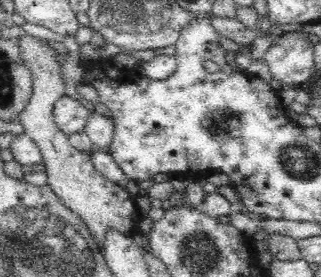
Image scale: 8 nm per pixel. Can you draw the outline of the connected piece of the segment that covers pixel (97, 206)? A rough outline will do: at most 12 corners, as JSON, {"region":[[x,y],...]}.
{"region":[[19,36],[33,94],[19,121],[39,146],[51,190],[103,252],[107,230],[138,232],[127,188],[57,126],[58,51]]}

